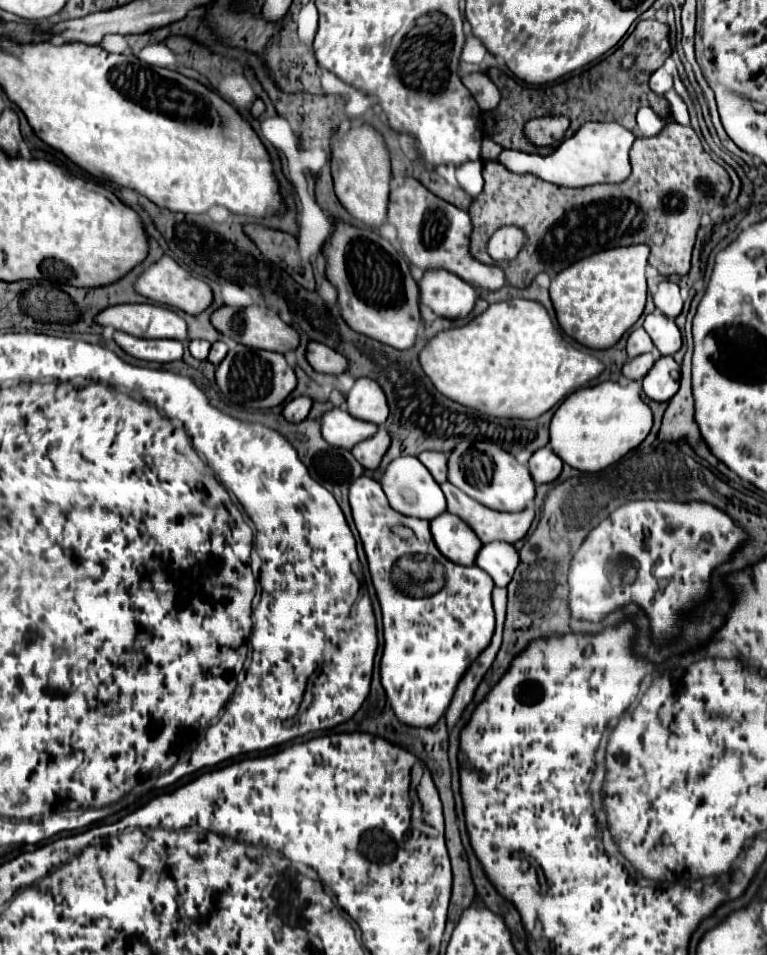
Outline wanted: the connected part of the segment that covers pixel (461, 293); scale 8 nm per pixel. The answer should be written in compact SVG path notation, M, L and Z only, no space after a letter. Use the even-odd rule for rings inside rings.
M434 269L434 273L422 275L418 281L420 303L428 305L438 317L446 319L464 319L474 303L478 293L454 273L446 273L446 269Z

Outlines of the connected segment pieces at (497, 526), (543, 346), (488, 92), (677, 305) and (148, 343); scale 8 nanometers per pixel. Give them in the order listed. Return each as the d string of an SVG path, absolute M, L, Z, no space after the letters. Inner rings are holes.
M448 481L442 483L440 487L442 487L442 491L446 495L446 501L448 501L448 509L446 511L452 513L452 515L458 515L478 535L478 539L482 543L490 543L490 541L516 543L528 533L528 529L532 525L532 519L534 519L534 509L532 507L526 507L524 511L518 511L518 513L500 513L500 511L492 511L492 509L480 505L478 501L474 501L472 497L468 497L464 491L460 491L458 487L454 487Z
M528 299L494 303L470 323L436 333L420 351L418 361L422 361L424 373L444 397L450 397L460 405L478 409L480 413L490 413L504 419L536 419L564 401L566 395L574 393L590 379L598 377L604 369L604 365L596 357L576 349L566 335L556 331L546 309L540 303Z
M468 73L462 77L462 83L478 101L480 109L494 109L494 105L500 103L500 91L486 73Z
M662 281L658 285L658 291L654 295L654 305L666 315L666 317L678 317L682 311L682 297L680 289L672 281Z
M116 331L114 341L118 343L122 351L142 361L172 363L182 359L182 353L184 353L184 345L174 339L138 339L138 337Z

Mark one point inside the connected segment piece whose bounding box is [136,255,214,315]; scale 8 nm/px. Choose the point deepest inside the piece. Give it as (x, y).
(166, 282)

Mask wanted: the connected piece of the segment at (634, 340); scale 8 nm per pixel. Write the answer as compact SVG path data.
M638 327L638 329L634 329L634 331L630 333L626 351L628 351L628 359L634 359L634 357L638 357L638 355L642 355L642 353L652 353L652 351L654 351L654 343L652 343L652 339L648 337L648 333L646 333L642 327Z

